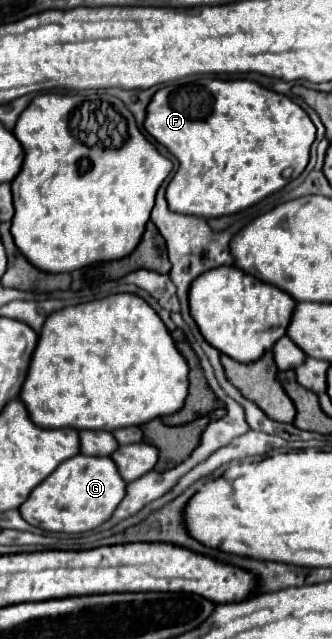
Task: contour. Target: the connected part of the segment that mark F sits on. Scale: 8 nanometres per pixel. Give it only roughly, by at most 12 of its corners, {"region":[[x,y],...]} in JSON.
{"region":[[189,76],[145,130],[177,214],[235,214],[305,170],[313,122],[251,80]]}

